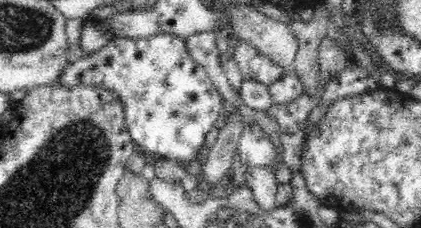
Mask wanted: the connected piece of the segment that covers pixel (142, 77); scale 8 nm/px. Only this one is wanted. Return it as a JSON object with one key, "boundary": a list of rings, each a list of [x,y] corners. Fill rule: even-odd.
{"boundary":[[[160,33],[147,39],[114,38],[103,49],[66,67],[56,83],[68,89],[102,85],[116,92],[124,102],[130,138],[134,144],[140,146],[140,152],[177,160],[189,169],[197,167],[204,156],[206,135],[218,121],[224,106],[222,96],[216,91],[212,80],[206,76],[206,70],[192,59],[186,43],[170,33]]]}

